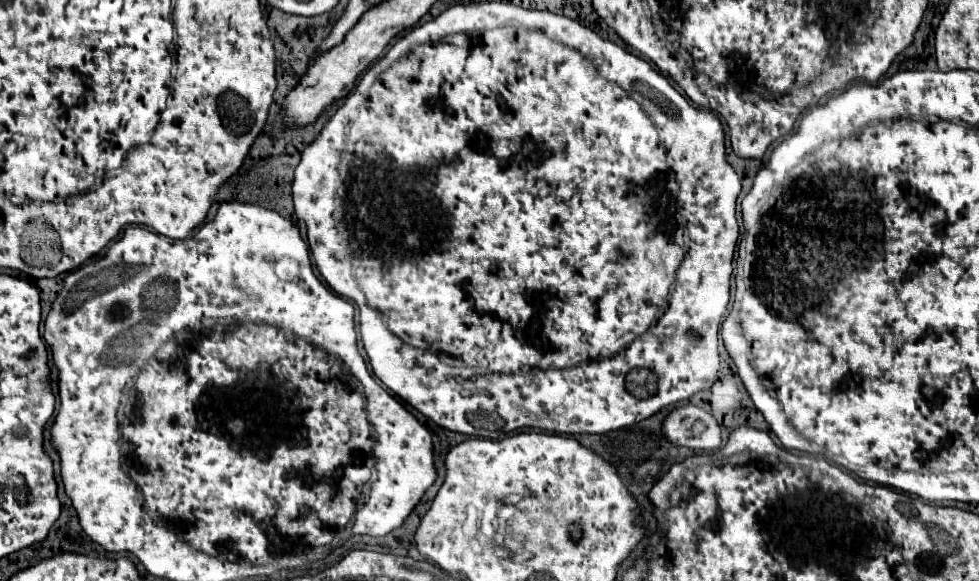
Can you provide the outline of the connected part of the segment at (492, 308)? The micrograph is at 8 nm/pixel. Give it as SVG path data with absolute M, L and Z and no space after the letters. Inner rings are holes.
M511 2L459 3L441 12L435 20L424 23L419 28L413 28L399 42L395 42L391 50L377 60L377 64L365 70L357 88L335 110L335 114L323 126L319 136L303 150L303 156L299 166L295 168L295 180L293 180L295 214L307 226L306 244L312 270L313 266L317 266L319 274L325 278L325 283L329 284L339 296L345 296L343 298L354 308L354 320L361 333L360 337L363 338L363 346L365 346L365 352L369 354L375 376L389 390L401 396L407 404L419 410L423 416L427 416L429 420L433 420L435 424L447 430L463 432L477 438L495 438L519 428L540 429L545 432L557 432L557 434L601 434L601 432L615 431L617 428L625 428L639 420L645 420L647 416L657 414L661 408L667 408L681 400L691 398L695 392L709 390L717 380L719 324L729 304L729 278L733 272L733 254L735 254L737 236L739 236L735 204L741 192L739 176L729 166L729 162L725 162L723 144L725 144L725 134L719 118L713 112L705 112L693 106L691 102L687 102L669 84L669 80L661 76L649 62L629 54L621 46L615 46L599 38L587 26L563 15L546 10L525 9ZM655 176L663 176L665 184L651 184L651 178ZM665 187L667 187L667 196L657 196L657 188L659 192L663 192ZM659 198L663 198L663 202L667 200L667 210L663 214L667 214L665 218L671 218L665 222L667 222L667 228L673 232L673 238L677 240L677 244L655 226L655 224L661 224L663 220L663 214L661 214L663 208L659 206ZM435 352L459 356L467 366L481 368L483 372L501 372L511 376L487 374L487 376L479 376L481 378L479 384L477 380L475 384L457 382L455 366L443 362ZM531 368L549 368L549 370L531 372Z

